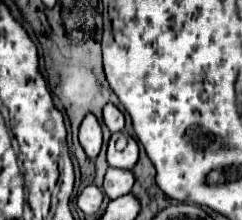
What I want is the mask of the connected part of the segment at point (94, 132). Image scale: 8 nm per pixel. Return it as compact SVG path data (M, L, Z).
M92 113L86 115L80 125L80 143L86 151L86 155L90 159L96 159L96 155L100 153L100 147L102 147L102 129L100 129L98 119Z

